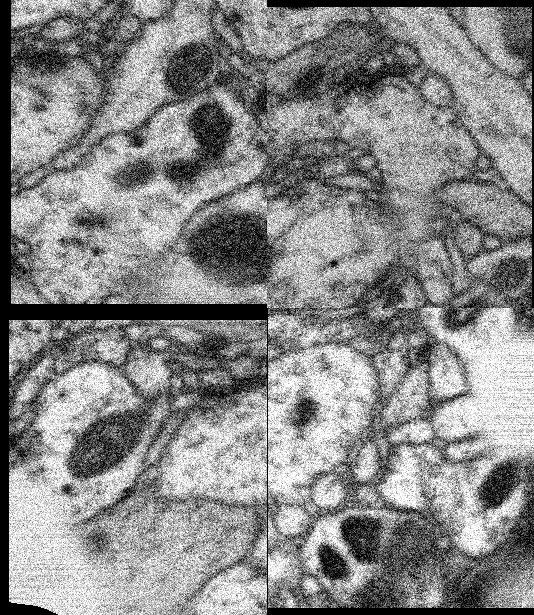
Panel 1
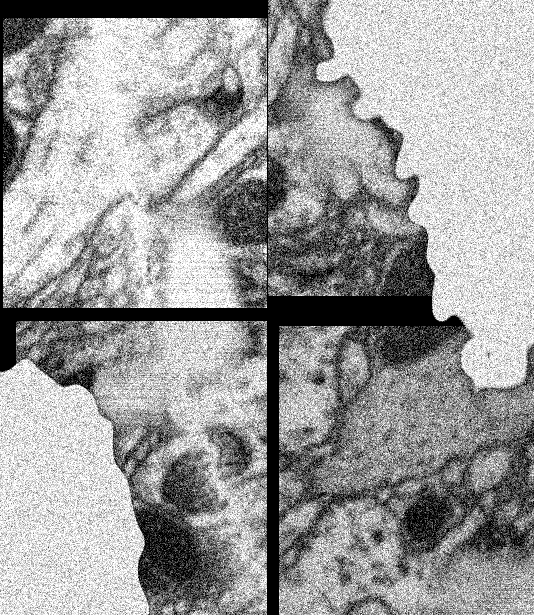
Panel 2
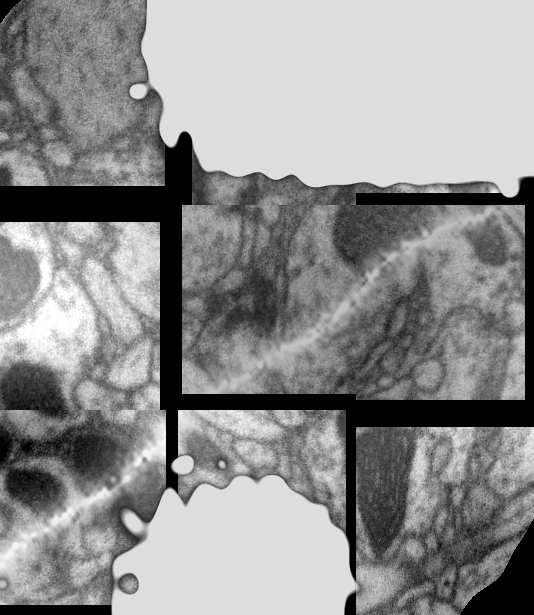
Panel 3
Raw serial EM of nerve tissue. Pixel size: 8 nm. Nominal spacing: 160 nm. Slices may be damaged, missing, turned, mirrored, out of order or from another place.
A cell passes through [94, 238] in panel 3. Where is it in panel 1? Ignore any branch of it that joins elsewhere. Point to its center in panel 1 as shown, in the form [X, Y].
[328, 493]

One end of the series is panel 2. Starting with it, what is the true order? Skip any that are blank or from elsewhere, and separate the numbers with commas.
2, 3, 1

